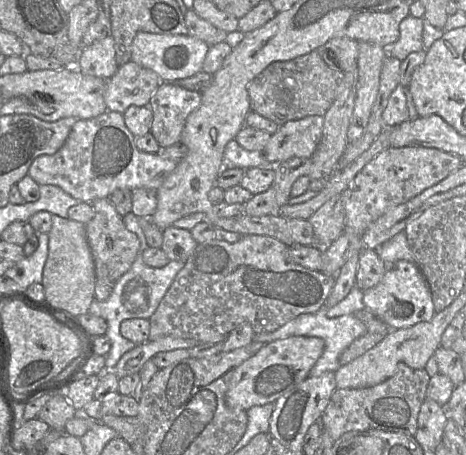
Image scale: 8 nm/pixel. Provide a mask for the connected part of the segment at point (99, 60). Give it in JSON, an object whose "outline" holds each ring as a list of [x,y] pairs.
{"outline":[[[111,35],[97,40],[91,45],[82,46],[76,68],[87,75],[110,79],[117,71],[115,43]]]}

